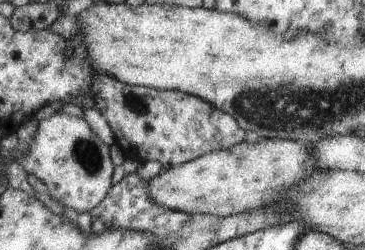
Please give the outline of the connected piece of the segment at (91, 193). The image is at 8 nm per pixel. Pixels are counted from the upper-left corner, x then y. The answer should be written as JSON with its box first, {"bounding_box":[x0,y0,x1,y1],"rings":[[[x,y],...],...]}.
{"bounding_box":[17,113,114,213],"rings":[[[57,113],[38,123],[36,132],[28,148],[18,157],[17,161],[29,176],[35,176],[48,187],[48,194],[59,204],[67,205],[78,213],[90,212],[99,205],[111,189],[114,164],[109,156],[109,146],[105,145],[96,133],[92,132],[88,122],[83,118]]]}

